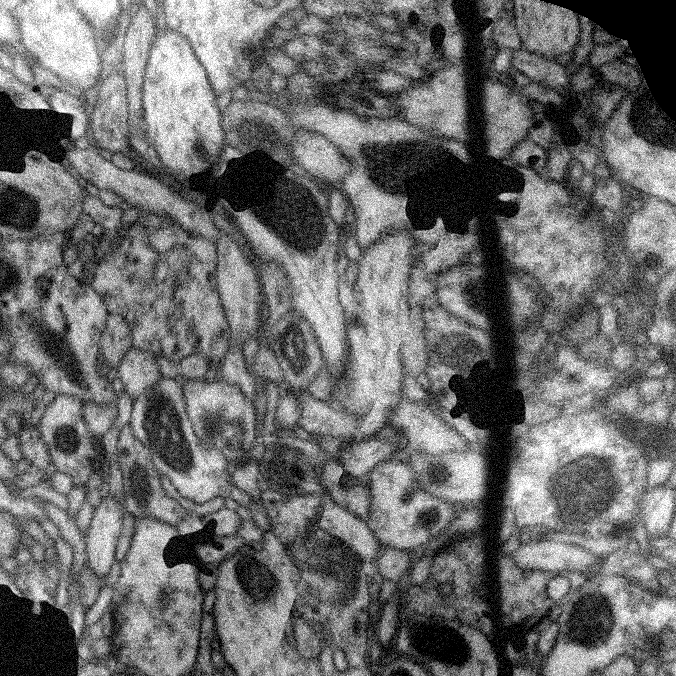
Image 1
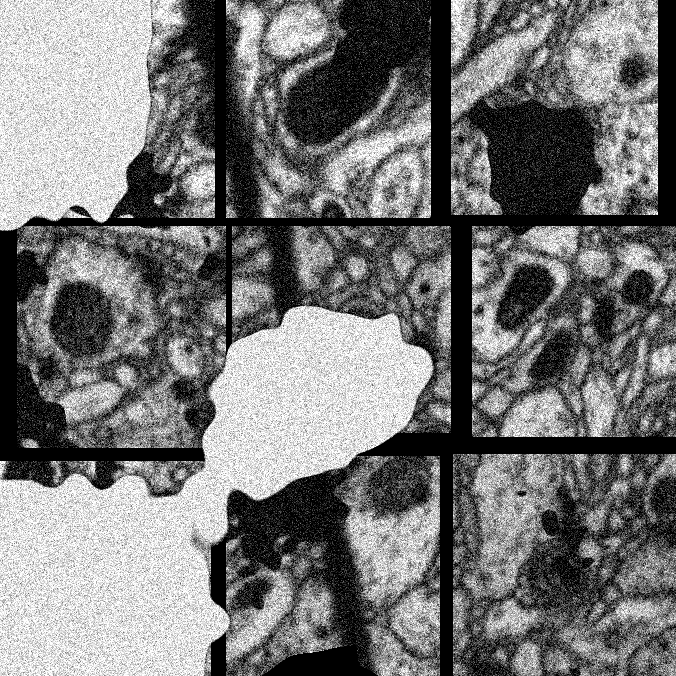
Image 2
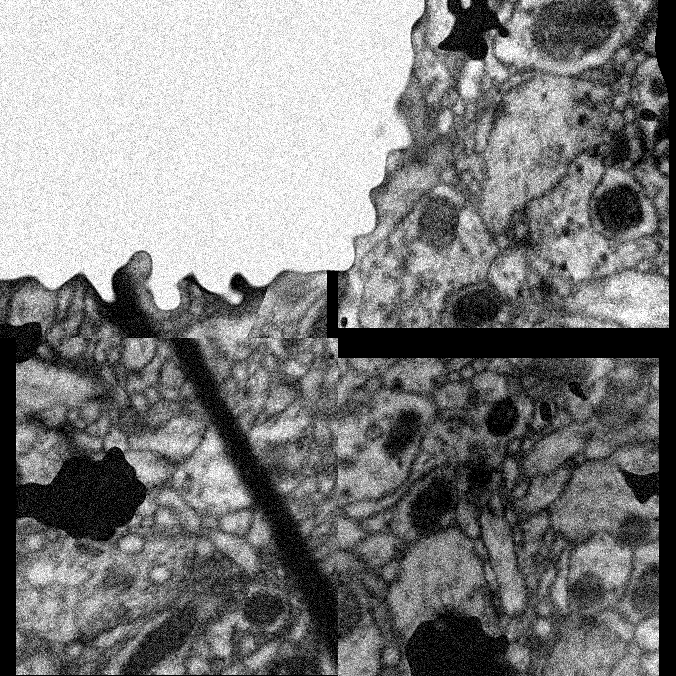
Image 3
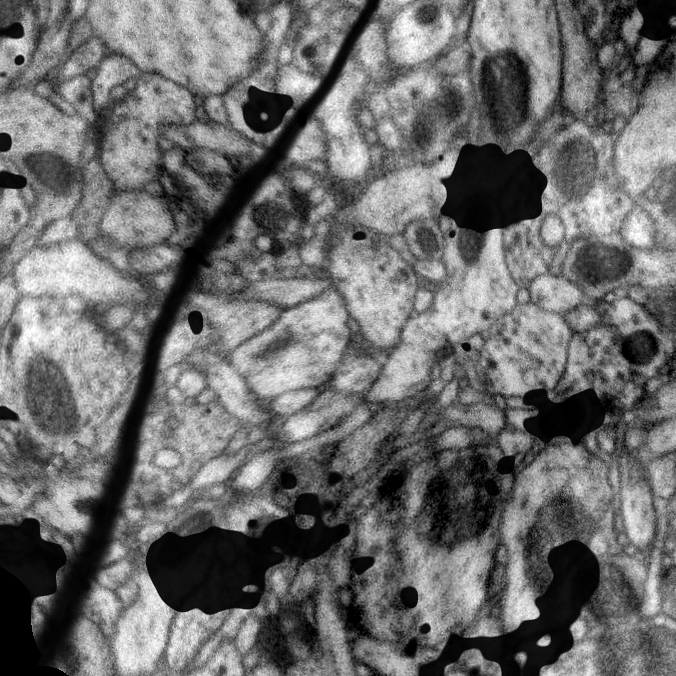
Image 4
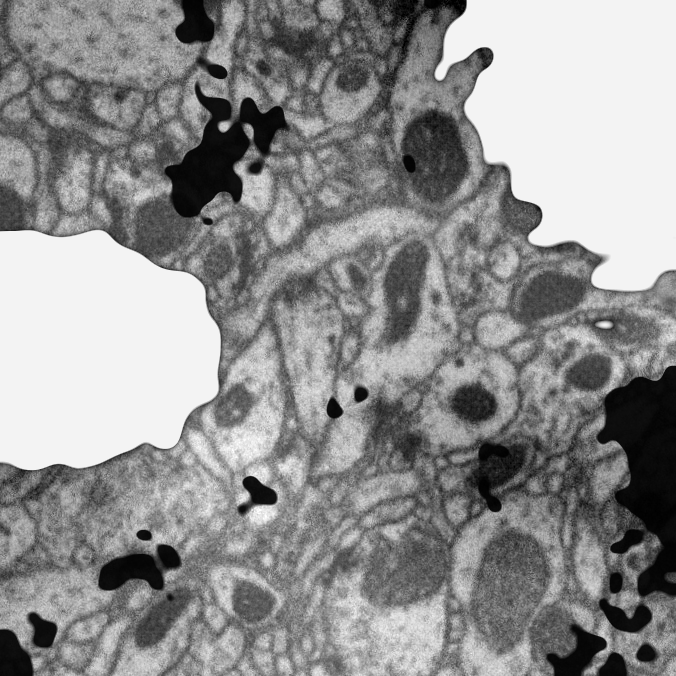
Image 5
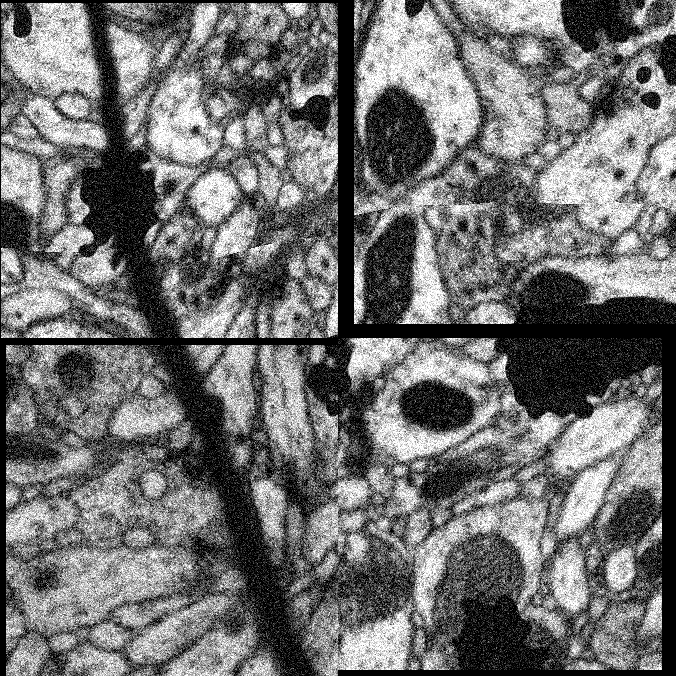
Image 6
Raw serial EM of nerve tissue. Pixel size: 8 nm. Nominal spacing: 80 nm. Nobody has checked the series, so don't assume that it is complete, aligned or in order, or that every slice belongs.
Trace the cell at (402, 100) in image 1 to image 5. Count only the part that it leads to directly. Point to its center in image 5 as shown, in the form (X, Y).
(103, 26)

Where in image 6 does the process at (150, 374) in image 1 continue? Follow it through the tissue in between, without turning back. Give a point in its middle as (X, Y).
(493, 319)

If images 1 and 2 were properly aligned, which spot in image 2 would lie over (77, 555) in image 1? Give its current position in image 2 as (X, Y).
(623, 407)

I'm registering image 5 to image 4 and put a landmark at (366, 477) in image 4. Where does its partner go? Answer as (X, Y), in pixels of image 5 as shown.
(326, 550)

